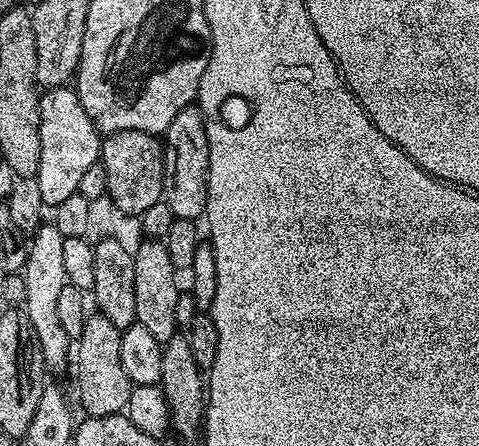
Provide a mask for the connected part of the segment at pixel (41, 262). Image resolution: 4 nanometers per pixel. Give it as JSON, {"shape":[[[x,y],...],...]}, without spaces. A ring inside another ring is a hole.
{"shape":[[[41,223],[27,241],[28,257],[22,269],[22,277],[24,276],[22,311],[34,330],[36,341],[40,344],[44,367],[48,370],[60,368],[70,360],[70,337],[66,334],[66,330],[62,330],[62,322],[58,322],[58,297],[69,284],[62,251],[64,240],[56,223]]]}

